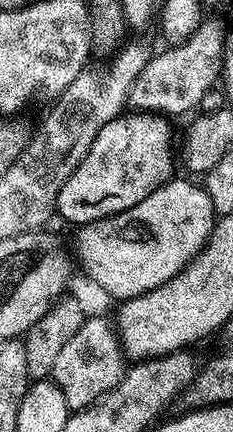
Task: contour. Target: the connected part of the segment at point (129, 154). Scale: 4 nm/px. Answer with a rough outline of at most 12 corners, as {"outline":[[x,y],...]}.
{"outline":[[169,117],[105,124],[59,192],[85,224],[175,177]]}

